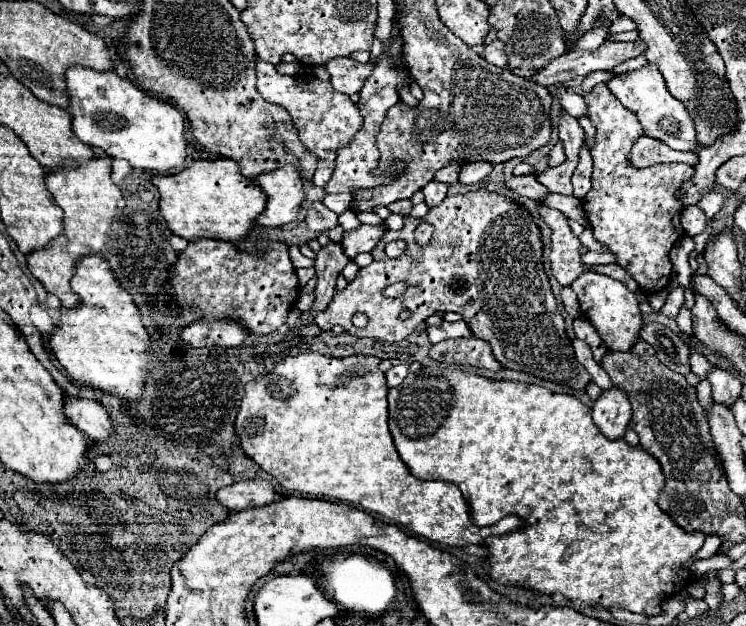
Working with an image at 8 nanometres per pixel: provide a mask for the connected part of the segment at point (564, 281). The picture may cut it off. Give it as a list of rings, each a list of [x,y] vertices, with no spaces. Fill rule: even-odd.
[[[545,204],[539,206],[541,220],[551,228],[551,272],[561,286],[571,286],[573,280],[583,272],[579,238],[571,232],[567,218],[559,210],[551,210]]]

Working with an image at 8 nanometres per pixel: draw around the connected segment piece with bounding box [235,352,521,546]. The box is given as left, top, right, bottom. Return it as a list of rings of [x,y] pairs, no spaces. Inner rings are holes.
[[[307,352],[307,354],[299,354],[299,356],[287,356],[281,362],[275,364],[275,368],[271,372],[267,372],[261,380],[253,380],[245,386],[245,396],[243,402],[239,406],[239,414],[237,414],[237,428],[235,432],[239,432],[239,446],[243,448],[243,452],[253,458],[267,474],[271,474],[283,488],[309,496],[309,498],[317,498],[317,496],[325,496],[325,498],[333,498],[333,500],[343,500],[355,506],[361,506],[365,510],[371,512],[379,512],[381,516],[395,520],[397,524],[409,528],[411,532],[439,542],[439,544],[449,544],[449,546],[469,546],[469,544],[481,544],[485,538],[493,536],[493,534],[507,534],[513,530],[521,528],[521,520],[517,516],[505,516],[503,520],[499,520],[495,526],[487,526],[487,528],[479,528],[473,526],[469,512],[467,512],[467,504],[459,492],[459,488],[455,484],[449,482],[429,482],[429,480],[417,480],[407,466],[403,466],[403,460],[399,458],[395,446],[393,446],[393,438],[387,426],[387,382],[385,382],[385,374],[379,370],[379,362],[381,358],[377,356],[347,356],[347,358],[327,358],[323,354],[317,352]],[[285,382],[289,382],[289,390],[293,390],[293,394],[289,394],[289,398],[285,398]]]

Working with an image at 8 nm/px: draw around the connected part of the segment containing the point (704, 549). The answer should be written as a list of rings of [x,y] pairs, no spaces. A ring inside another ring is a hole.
[[[713,534],[713,536],[707,536],[705,544],[701,546],[701,552],[695,554],[695,558],[697,558],[697,560],[701,560],[701,558],[711,558],[711,556],[717,552],[717,548],[721,546],[721,542],[723,542],[723,540],[721,540],[719,536],[715,536],[715,534]]]

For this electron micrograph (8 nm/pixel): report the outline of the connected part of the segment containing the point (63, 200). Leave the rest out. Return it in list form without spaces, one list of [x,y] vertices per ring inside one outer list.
[[[107,156],[93,158],[85,164],[65,164],[59,170],[47,170],[45,176],[47,190],[65,212],[63,232],[41,250],[33,250],[31,254],[27,254],[27,266],[49,294],[55,294],[65,308],[75,308],[79,306],[79,298],[75,298],[69,286],[75,262],[81,256],[87,256],[89,252],[99,252],[105,246],[111,220],[117,212],[117,202],[121,200],[121,190],[111,180],[111,160]]]

